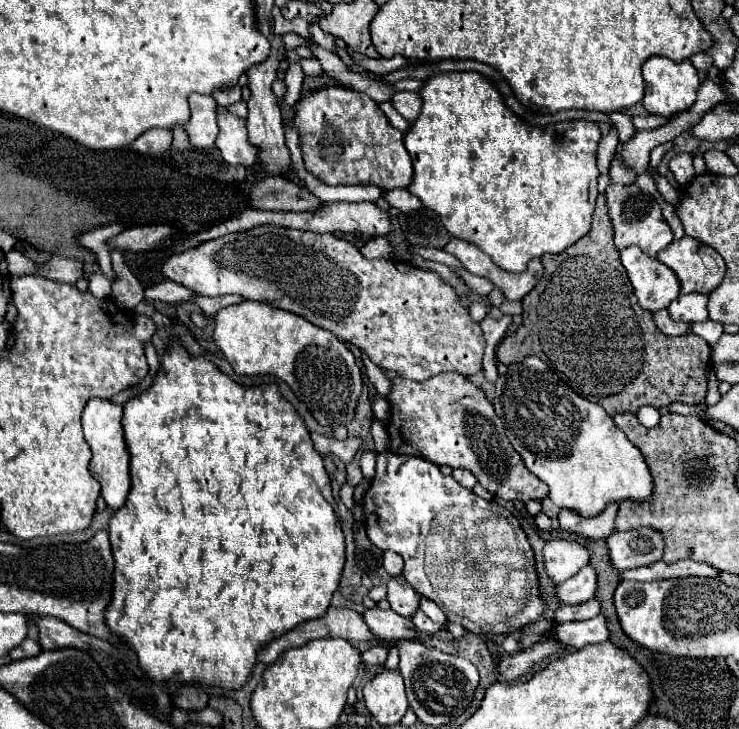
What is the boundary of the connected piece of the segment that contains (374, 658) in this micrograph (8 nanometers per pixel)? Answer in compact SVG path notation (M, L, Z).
M375 644L373 648L365 650L361 656L363 656L363 664L385 664L389 656L389 648L383 644Z

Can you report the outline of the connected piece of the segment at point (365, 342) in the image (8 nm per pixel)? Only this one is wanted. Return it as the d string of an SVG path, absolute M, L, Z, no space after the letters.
M255 226L245 232L227 234L217 240L175 254L163 266L163 274L201 296L241 294L249 300L267 302L309 320L311 324L333 332L339 340L351 342L367 352L373 364L391 370L407 380L423 382L443 372L473 376L483 370L481 358L485 338L481 326L469 318L455 290L435 272L421 270L407 262L365 258L351 242L337 240L333 234L291 230L281 226Z

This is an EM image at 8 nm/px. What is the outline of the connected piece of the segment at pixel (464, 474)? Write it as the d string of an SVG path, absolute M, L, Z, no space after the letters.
M453 470L453 478L455 478L459 484L463 484L465 488L477 486L477 478L475 478L471 472L467 472L467 470Z

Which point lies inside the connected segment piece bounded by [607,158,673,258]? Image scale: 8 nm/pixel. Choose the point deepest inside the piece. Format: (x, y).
(637, 219)

